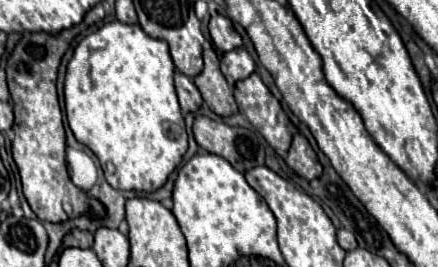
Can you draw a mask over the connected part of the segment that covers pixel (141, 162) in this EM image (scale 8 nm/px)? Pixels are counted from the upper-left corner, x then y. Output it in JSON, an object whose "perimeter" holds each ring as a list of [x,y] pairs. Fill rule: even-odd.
{"perimeter":[[[108,22],[74,48],[64,80],[68,124],[76,140],[100,158],[112,188],[154,192],[186,152],[188,138],[172,76],[168,44],[150,38],[138,24]],[[108,162],[114,170],[106,170]]]}

